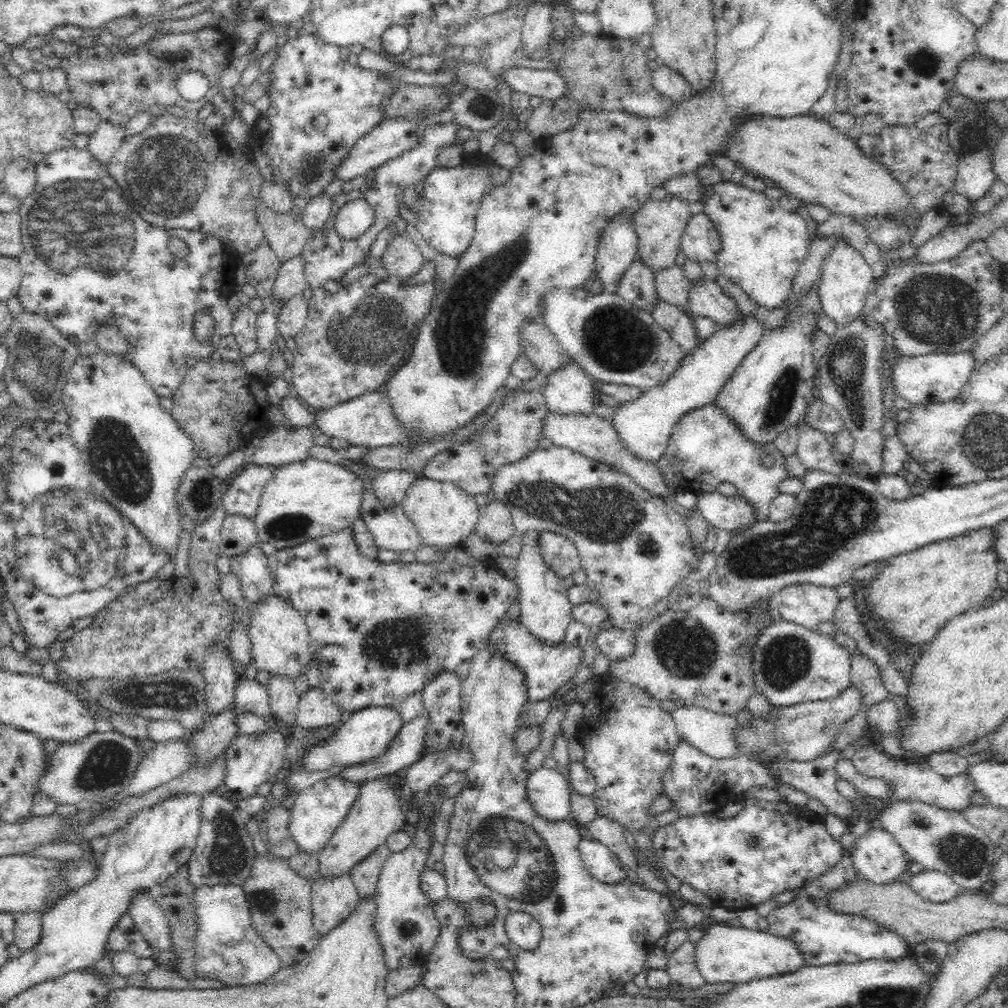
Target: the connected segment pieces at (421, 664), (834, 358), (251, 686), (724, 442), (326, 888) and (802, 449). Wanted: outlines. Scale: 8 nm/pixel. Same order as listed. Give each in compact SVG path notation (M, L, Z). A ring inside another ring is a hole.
M352 529L340 530L330 534L319 536L316 540L302 542L290 548L277 549L272 556L269 556L269 569L273 580L273 594L281 596L284 600L299 610L300 615L305 618L305 624L309 629L310 652L320 665L319 686L328 696L332 697L334 704L343 712L356 712L366 707L383 706L393 709L399 708L402 701L411 694L421 691L424 685L432 680L442 671L452 672L462 662L471 660L479 653L488 642L492 630L507 617L508 608L518 597L518 585L496 568L492 561L480 561L468 554L463 545L440 549L444 557L441 562L420 563L412 562L404 564L397 560L395 562L380 562L378 559L365 558L360 555L357 545L354 543Z
M862 318L849 322L850 325L838 327L834 336L831 337L831 343L826 354L817 362L816 395L818 403L822 408L833 409L840 413L844 423L844 428L851 432L855 440L855 447L848 459L849 462L862 473L871 477L879 476L884 471L884 446L886 441L882 439L882 377L880 377L880 366L882 366L882 344L884 344L884 335L886 331L868 318L867 322L862 322Z
M245 676L239 677L239 682L235 688L233 706L237 710L246 708L248 712L269 718L271 706L269 705L267 685L261 684L256 679L250 680Z
M715 402L686 412L677 421L678 424L672 430L664 454L655 462L667 486L677 492L686 490L698 496L701 493L716 492L719 484L733 484L737 489L737 496L751 502L756 515L752 525L732 534L752 530L752 526L756 526L758 522L766 522L769 519L772 501L780 494L779 483L788 478L786 457L775 444L773 442L762 444L745 438L739 426L723 408L718 408ZM768 451L774 455L774 465L766 469L760 463L760 456Z
M346 874L340 876L319 876L310 879L311 882L311 905L313 908L313 925L320 936L330 932L334 926L340 924L346 916L350 916L356 910L358 904L357 888L353 878Z
M802 418L797 424L799 428L799 439L797 442L798 458L802 461L802 464L810 470L819 470L825 473L833 475L839 475L843 470L843 463L838 455L834 454L835 449L824 437L824 433L817 428L812 428L805 418Z

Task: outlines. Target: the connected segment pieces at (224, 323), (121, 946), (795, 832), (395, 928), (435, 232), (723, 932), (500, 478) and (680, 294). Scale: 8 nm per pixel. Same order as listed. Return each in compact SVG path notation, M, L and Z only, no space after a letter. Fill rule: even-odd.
M73 145L68 148L62 148L48 154L42 162L35 164L37 183L32 194L22 199L18 208L18 214L21 220L21 241L22 254L18 257L21 269L23 270L23 280L20 284L18 298L22 302L23 310L28 312L36 312L46 317L68 341L79 346L82 342L94 342L97 328L100 325L116 325L120 329L120 335L129 341L129 354L132 356L131 362L142 372L143 377L148 381L148 385L156 391L156 394L161 397L171 396L178 390L180 383L184 380L187 372L186 360L195 358L196 360L211 357L217 350L218 343L232 332L232 312L228 307L228 299L233 295L235 290L235 271L239 263L239 256L235 253L228 252L222 240L208 233L202 233L184 228L160 228L149 222L144 221L135 208L132 206L132 201L124 196L120 185L110 176L108 169L96 157L94 157L87 149L78 149ZM176 236L182 238L185 242L185 249L190 252L186 258L177 258L168 250L168 238ZM200 308L209 308L218 327L212 341L205 344L200 344L194 340L192 333L192 318L194 312Z
M127 913L120 914L114 928L108 932L105 954L115 952L133 952L136 957L153 959L153 950L142 933L136 928L132 917Z
M745 797L743 799L743 808L734 817L720 818L717 813L680 816L671 824L658 826L652 839L653 853L664 864L664 868L682 883L706 893L716 906L723 906L728 912L736 912L756 907L787 890L799 890L804 882L816 880L848 853L840 845L840 841L828 835L822 816L806 806L798 807L784 800L768 802Z
M450 770L440 777L434 787L426 793L422 793L422 797L416 798L416 810L422 813L422 817L411 825L413 828L412 844L404 850L393 852L392 856L384 862L382 872L379 874L375 890L376 912L373 927L383 946L386 967L390 970L424 964L440 936L441 926L433 908L435 904L431 903L423 894L420 879L422 871L426 868L425 862L430 855L430 848L435 840L432 823L432 817L437 813L434 810L435 802L440 798L442 792L446 792L458 780L462 780L460 771Z
M476 154L462 155L462 163L454 167L437 166L424 180L420 192L420 206L415 227L422 238L436 252L459 257L470 246L475 231L475 216L483 196L491 191L495 182L491 179L486 157Z
M732 924L713 925L705 932L704 937L697 942L696 967L706 985L720 985L725 982L738 985L762 978L776 978L806 966L798 944L790 937L772 934L769 930L752 930Z
M554 446L546 449L534 449L526 454L518 461L504 464L500 470L494 472L491 491L496 495L496 499L501 504L504 504L511 513L513 526L516 533L522 534L524 531L548 531L564 535L569 538L579 551L581 559L581 569L586 573L585 585L591 591L598 592L598 602L604 609L608 609L608 620L612 625L612 629L616 630L632 630L634 634L638 630L642 630L644 626L654 622L656 618L664 616L666 612L670 612L668 608L669 596L672 588L678 585L684 577L693 576L697 566L696 552L692 545L692 538L689 533L688 523L683 516L669 508L660 497L652 495L644 488L632 481L630 475L623 470L617 470L603 462L598 462L588 458L582 454L578 454L566 447Z
M679 263L654 272L655 290L659 300L677 307L688 304L688 291L693 282L682 274Z

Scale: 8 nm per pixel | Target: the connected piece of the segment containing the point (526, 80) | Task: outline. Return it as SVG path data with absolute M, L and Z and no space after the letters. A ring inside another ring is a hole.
M510 68L503 75L504 81L514 93L524 93L542 100L554 100L564 96L565 80L555 71L532 68Z

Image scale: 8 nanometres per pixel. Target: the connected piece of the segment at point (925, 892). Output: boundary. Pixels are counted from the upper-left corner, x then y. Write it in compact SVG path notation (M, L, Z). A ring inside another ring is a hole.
M928 870L912 875L909 885L922 898L934 902L949 901L963 892L950 876L936 870Z

